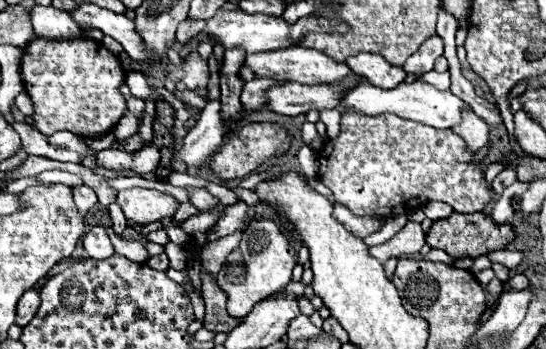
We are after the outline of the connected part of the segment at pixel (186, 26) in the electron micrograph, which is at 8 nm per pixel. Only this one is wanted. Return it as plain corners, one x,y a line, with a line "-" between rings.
185,19
185,21
179,23
179,27
177,27
177,41
179,41
179,43
187,43
191,37
199,35
203,29
205,29
205,21

